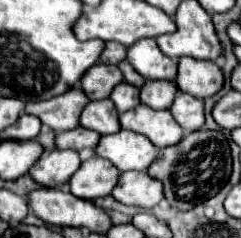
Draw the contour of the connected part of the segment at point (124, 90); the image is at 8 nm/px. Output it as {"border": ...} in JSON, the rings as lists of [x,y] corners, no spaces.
{"border":[[[125,81],[119,83],[119,85],[113,89],[111,99],[113,99],[113,103],[117,105],[117,111],[119,111],[119,113],[125,113],[125,111],[129,111],[129,109],[135,109],[135,107],[141,103],[141,99],[139,99],[139,89],[133,87],[133,85],[129,85],[129,83],[125,83]]]}

